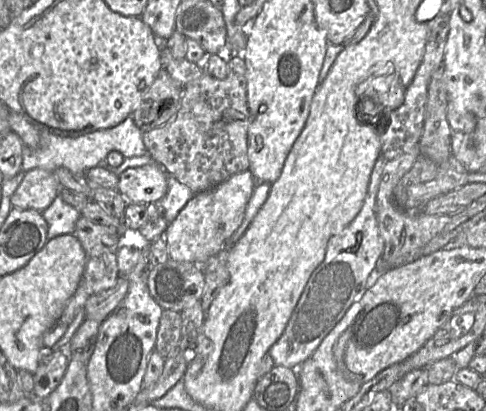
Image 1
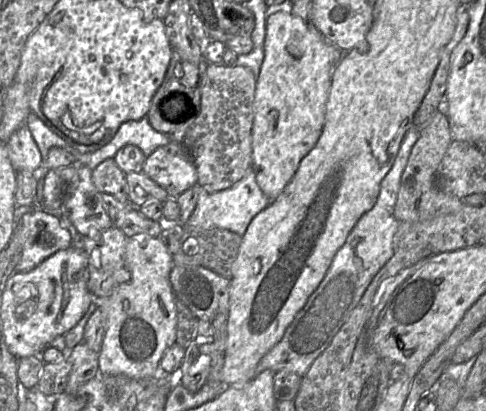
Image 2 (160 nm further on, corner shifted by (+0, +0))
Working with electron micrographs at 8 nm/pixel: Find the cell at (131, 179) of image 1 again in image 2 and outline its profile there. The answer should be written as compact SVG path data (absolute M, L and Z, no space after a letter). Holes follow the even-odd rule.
M171 140L147 157L142 173L163 187L170 198L163 203L166 222L179 222L180 207L175 198L197 184L196 167L186 148Z

